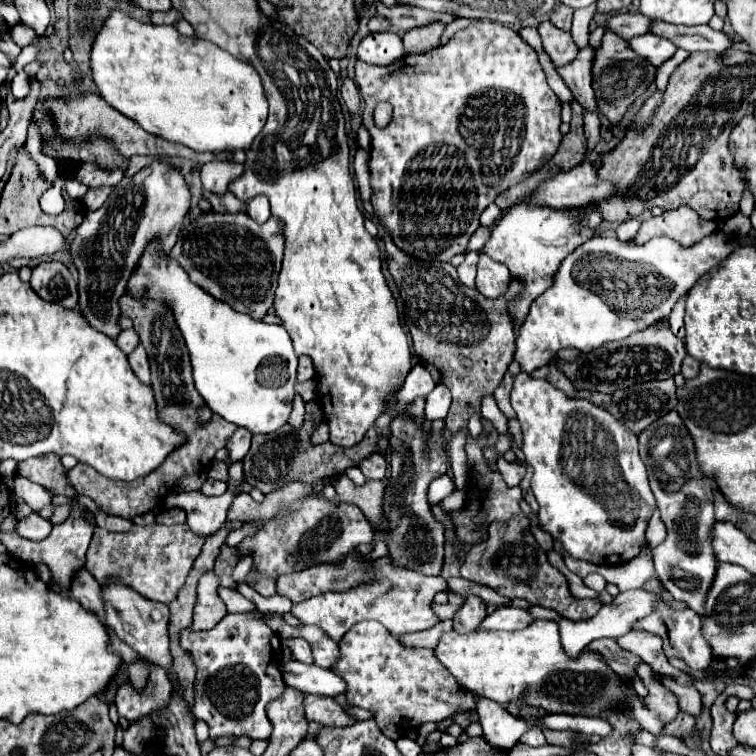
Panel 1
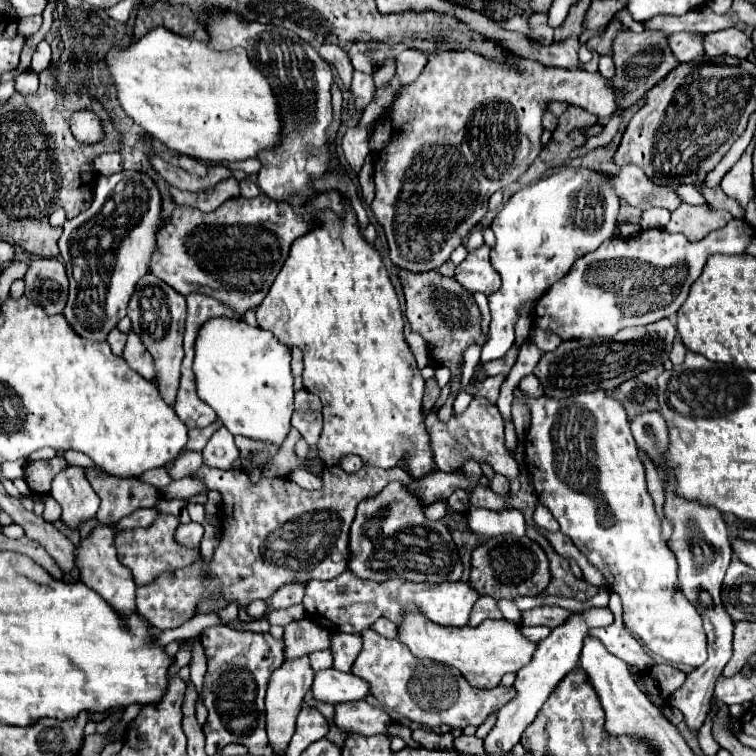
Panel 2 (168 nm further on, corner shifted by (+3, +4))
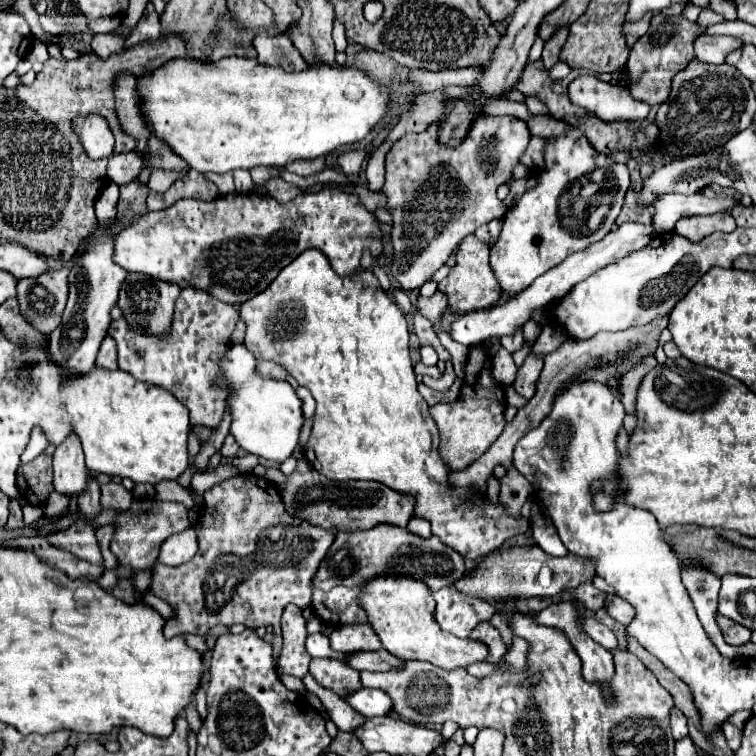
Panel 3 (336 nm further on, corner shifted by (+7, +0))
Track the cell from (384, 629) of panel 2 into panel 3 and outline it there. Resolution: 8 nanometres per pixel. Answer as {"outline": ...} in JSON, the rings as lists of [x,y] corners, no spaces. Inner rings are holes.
{"outline":[[[364,623],[364,625],[344,625],[330,633],[330,647],[334,651],[342,653],[354,653],[354,651],[376,651],[380,649],[380,639],[376,637],[376,631]]]}

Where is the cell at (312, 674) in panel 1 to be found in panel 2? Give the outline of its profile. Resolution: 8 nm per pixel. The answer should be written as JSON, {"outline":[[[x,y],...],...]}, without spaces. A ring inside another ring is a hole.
{"outline":[[[328,669],[324,673],[316,673],[312,695],[316,701],[324,703],[348,703],[348,701],[362,701],[370,693],[370,685],[352,675],[340,673],[336,669]]]}

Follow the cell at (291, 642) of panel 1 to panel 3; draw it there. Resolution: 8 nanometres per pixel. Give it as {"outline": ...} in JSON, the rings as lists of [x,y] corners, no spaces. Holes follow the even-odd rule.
{"outline":[[[316,657],[310,661],[310,675],[322,685],[332,691],[336,691],[340,697],[344,697],[348,691],[360,689],[360,677],[354,669],[350,669],[340,659],[328,659],[328,657]]]}

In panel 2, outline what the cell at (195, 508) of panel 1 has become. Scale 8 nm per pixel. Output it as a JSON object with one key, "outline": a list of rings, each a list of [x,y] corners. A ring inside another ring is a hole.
{"outline":[[[188,523],[188,525],[180,525],[180,529],[176,529],[176,541],[188,549],[198,549],[202,535],[204,535],[204,527],[200,523]]]}

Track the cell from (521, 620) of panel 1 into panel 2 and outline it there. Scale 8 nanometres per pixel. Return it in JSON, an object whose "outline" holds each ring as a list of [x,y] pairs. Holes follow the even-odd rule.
{"outline":[[[536,607],[530,611],[524,611],[524,625],[546,625],[546,627],[558,627],[566,623],[566,619],[572,615],[572,611],[562,607]]]}

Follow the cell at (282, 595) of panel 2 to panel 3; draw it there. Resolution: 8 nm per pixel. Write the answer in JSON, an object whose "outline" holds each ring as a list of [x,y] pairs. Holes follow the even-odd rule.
{"outline":[[[286,605],[282,613],[284,647],[278,659],[278,675],[292,675],[298,679],[308,675],[312,657],[304,647],[306,635],[306,619],[302,617],[302,609],[296,609],[296,605]]]}

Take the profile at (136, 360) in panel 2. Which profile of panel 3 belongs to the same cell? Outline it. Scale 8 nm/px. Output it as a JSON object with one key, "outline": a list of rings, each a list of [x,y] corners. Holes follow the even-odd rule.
{"outline":[[[186,287],[182,289],[172,319],[172,335],[156,339],[154,335],[134,331],[126,319],[112,321],[108,333],[118,343],[118,367],[130,373],[134,379],[158,385],[170,391],[184,407],[190,411],[192,425],[206,425],[216,429],[224,417],[224,397],[222,389],[216,389],[218,377],[218,359],[230,347],[230,335],[238,323],[240,315],[236,307],[218,301],[202,289]]]}

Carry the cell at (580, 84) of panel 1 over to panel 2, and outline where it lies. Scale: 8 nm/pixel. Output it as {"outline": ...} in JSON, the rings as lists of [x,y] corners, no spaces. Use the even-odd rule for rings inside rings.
{"outline":[[[568,35],[560,43],[552,43],[548,47],[540,47],[540,61],[548,67],[562,67],[562,69],[576,69],[578,63],[578,35]]]}

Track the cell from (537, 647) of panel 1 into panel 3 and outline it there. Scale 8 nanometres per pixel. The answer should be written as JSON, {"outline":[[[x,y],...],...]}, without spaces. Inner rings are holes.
{"outline":[[[376,577],[362,589],[358,601],[366,609],[368,621],[378,633],[384,649],[388,649],[398,659],[428,661],[442,669],[458,669],[458,667],[466,669],[468,665],[486,661],[488,657],[488,647],[482,641],[460,639],[440,629],[438,621],[432,615],[434,611],[432,593],[418,581],[406,577]]]}

